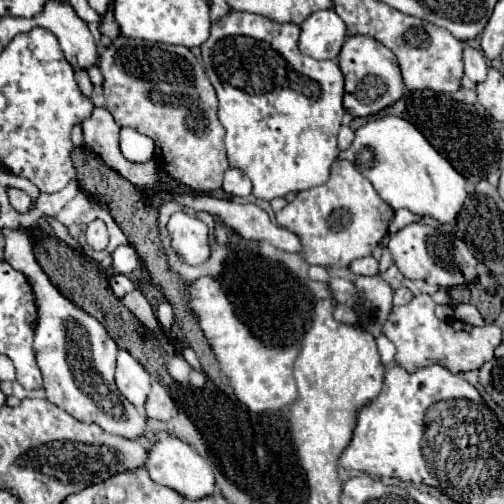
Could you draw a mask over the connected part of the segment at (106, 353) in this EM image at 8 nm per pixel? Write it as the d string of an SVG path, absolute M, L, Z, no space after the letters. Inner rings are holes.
M4 229L2 235L4 235L4 241L6 241L4 259L14 269L18 269L26 275L34 293L38 317L34 347L36 347L36 353L38 353L38 367L42 369L42 375L44 375L44 389L46 389L48 401L58 405L60 409L68 411L72 417L76 417L80 421L100 425L104 431L108 431L112 435L122 435L122 437L128 437L128 439L140 437L144 433L146 415L138 413L138 409L118 391L118 387L114 383L114 367L116 367L116 353L118 353L118 345L114 343L114 339L106 333L104 325L96 317L92 317L90 313L82 311L78 305L68 301L50 282L46 273L38 265L38 261L34 259L32 233Z

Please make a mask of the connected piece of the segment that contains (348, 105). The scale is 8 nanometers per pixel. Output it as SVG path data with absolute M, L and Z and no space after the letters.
M352 35L346 39L340 55L338 65L342 69L346 87L344 87L344 109L352 117L368 117L378 113L380 109L392 105L404 95L404 81L398 67L396 55L372 39L370 35Z

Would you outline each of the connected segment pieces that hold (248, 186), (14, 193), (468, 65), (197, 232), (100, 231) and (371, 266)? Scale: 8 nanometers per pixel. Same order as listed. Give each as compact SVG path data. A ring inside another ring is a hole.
M230 167L224 173L224 191L230 195L240 195L240 197L250 195L252 193L252 181L240 169Z
M8 187L6 191L8 191L10 205L12 205L18 213L24 213L24 211L30 207L32 199L30 199L30 195L28 195L28 193L24 193L22 189L16 189L16 187Z
M466 45L464 47L464 71L466 71L466 77L470 77L474 83L482 83L488 73L484 53Z
M176 211L168 219L168 237L172 249L186 265L200 265L208 261L212 249L208 245L208 227L192 213Z
M96 219L88 225L88 231L86 231L86 251L98 253L98 251L104 251L106 245L108 245L106 225L104 225L104 221Z
M362 257L350 263L350 271L356 275L378 275L378 261L374 257Z

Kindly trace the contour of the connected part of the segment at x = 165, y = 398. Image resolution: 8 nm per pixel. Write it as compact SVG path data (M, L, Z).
M152 381L152 391L146 399L146 415L158 421L168 421L176 415L176 403L170 397L168 389L162 387L158 381Z

